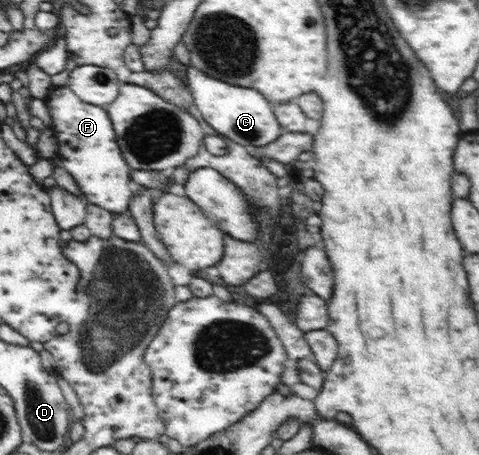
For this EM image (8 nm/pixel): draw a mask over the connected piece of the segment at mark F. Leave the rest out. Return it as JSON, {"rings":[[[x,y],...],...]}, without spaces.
{"rings":[[[68,85],[52,87],[44,102],[51,114],[51,129],[58,141],[57,157],[81,188],[87,203],[110,211],[126,213],[132,199],[129,164],[125,161],[105,107],[96,107],[79,99]]]}

